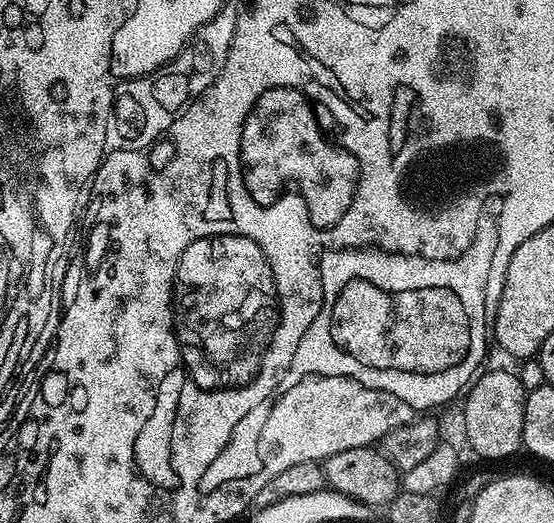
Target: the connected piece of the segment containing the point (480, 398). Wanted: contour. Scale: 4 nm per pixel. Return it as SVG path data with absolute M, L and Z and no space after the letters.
M492 369L489 373L483 373L471 382L463 398L464 437L478 456L496 461L499 457L512 457L516 452L521 452L528 393L515 372Z

